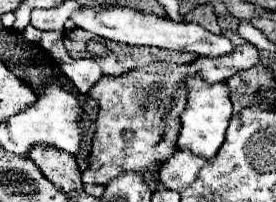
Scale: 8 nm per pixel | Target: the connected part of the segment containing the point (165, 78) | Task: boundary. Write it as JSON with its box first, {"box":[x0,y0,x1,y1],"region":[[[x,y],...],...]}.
{"box":[82,44,260,186],"region":[[[244,44],[222,58],[198,58],[186,66],[172,62],[154,62],[124,76],[104,76],[90,90],[90,96],[100,104],[100,112],[96,116],[92,154],[88,158],[90,166],[82,174],[82,180],[104,186],[122,172],[146,172],[154,162],[162,164],[176,150],[180,116],[186,108],[184,78],[198,74],[208,82],[222,82],[240,70],[256,66],[250,64],[250,58],[260,60],[260,52],[252,44]]]}

